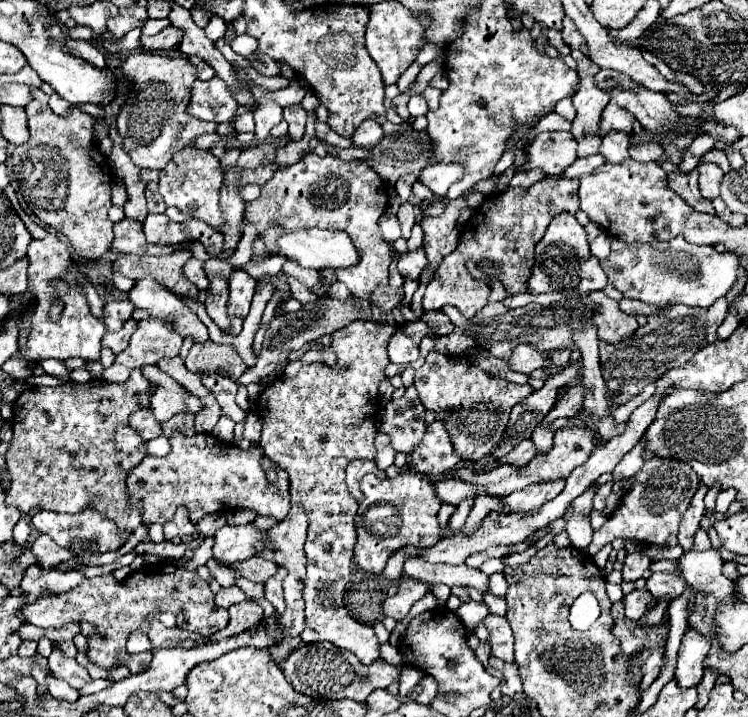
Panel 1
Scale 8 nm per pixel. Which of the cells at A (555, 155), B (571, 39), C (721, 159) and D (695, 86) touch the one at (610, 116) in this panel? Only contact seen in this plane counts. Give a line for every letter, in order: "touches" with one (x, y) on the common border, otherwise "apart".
A: apart
B: apart
C: apart
D: apart

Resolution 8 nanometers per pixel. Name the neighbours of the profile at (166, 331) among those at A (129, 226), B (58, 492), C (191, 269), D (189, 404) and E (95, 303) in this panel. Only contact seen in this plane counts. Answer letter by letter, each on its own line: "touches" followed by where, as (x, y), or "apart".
A: apart
B: touches (120, 382)
C: apart
D: touches (147, 364)
E: apart

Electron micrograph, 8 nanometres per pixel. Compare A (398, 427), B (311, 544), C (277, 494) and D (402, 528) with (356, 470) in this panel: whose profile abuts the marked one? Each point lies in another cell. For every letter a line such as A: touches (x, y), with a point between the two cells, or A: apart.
A: apart
B: touches (345, 476)
C: apart
D: touches (360, 481)

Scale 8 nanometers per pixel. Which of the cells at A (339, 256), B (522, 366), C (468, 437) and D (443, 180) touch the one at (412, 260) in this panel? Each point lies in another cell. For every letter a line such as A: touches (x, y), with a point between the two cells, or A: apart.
A: apart
B: apart
C: apart
D: apart

